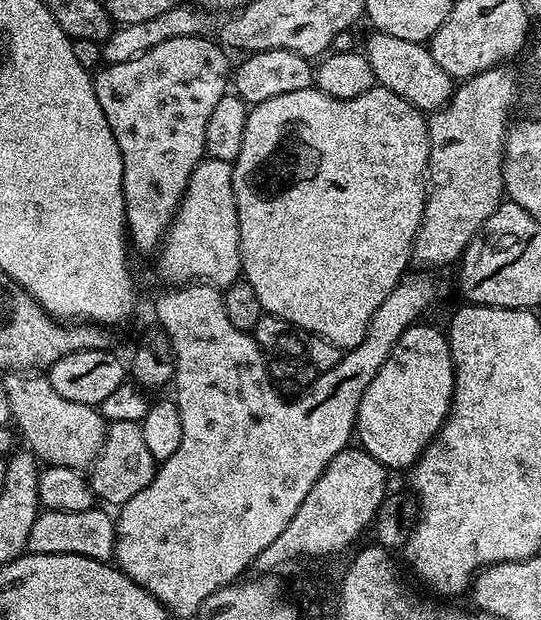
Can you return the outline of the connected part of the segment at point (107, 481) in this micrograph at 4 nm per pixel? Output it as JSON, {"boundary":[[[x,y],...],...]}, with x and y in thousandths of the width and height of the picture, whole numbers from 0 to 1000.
{"boundary":[[[203,681],[196,687],[190,718],[185,731],[165,755],[165,781],[185,810],[205,818],[229,815],[253,792],[268,792],[290,761],[290,745],[275,734],[275,721],[268,715],[268,702],[261,702],[259,681]]]}

